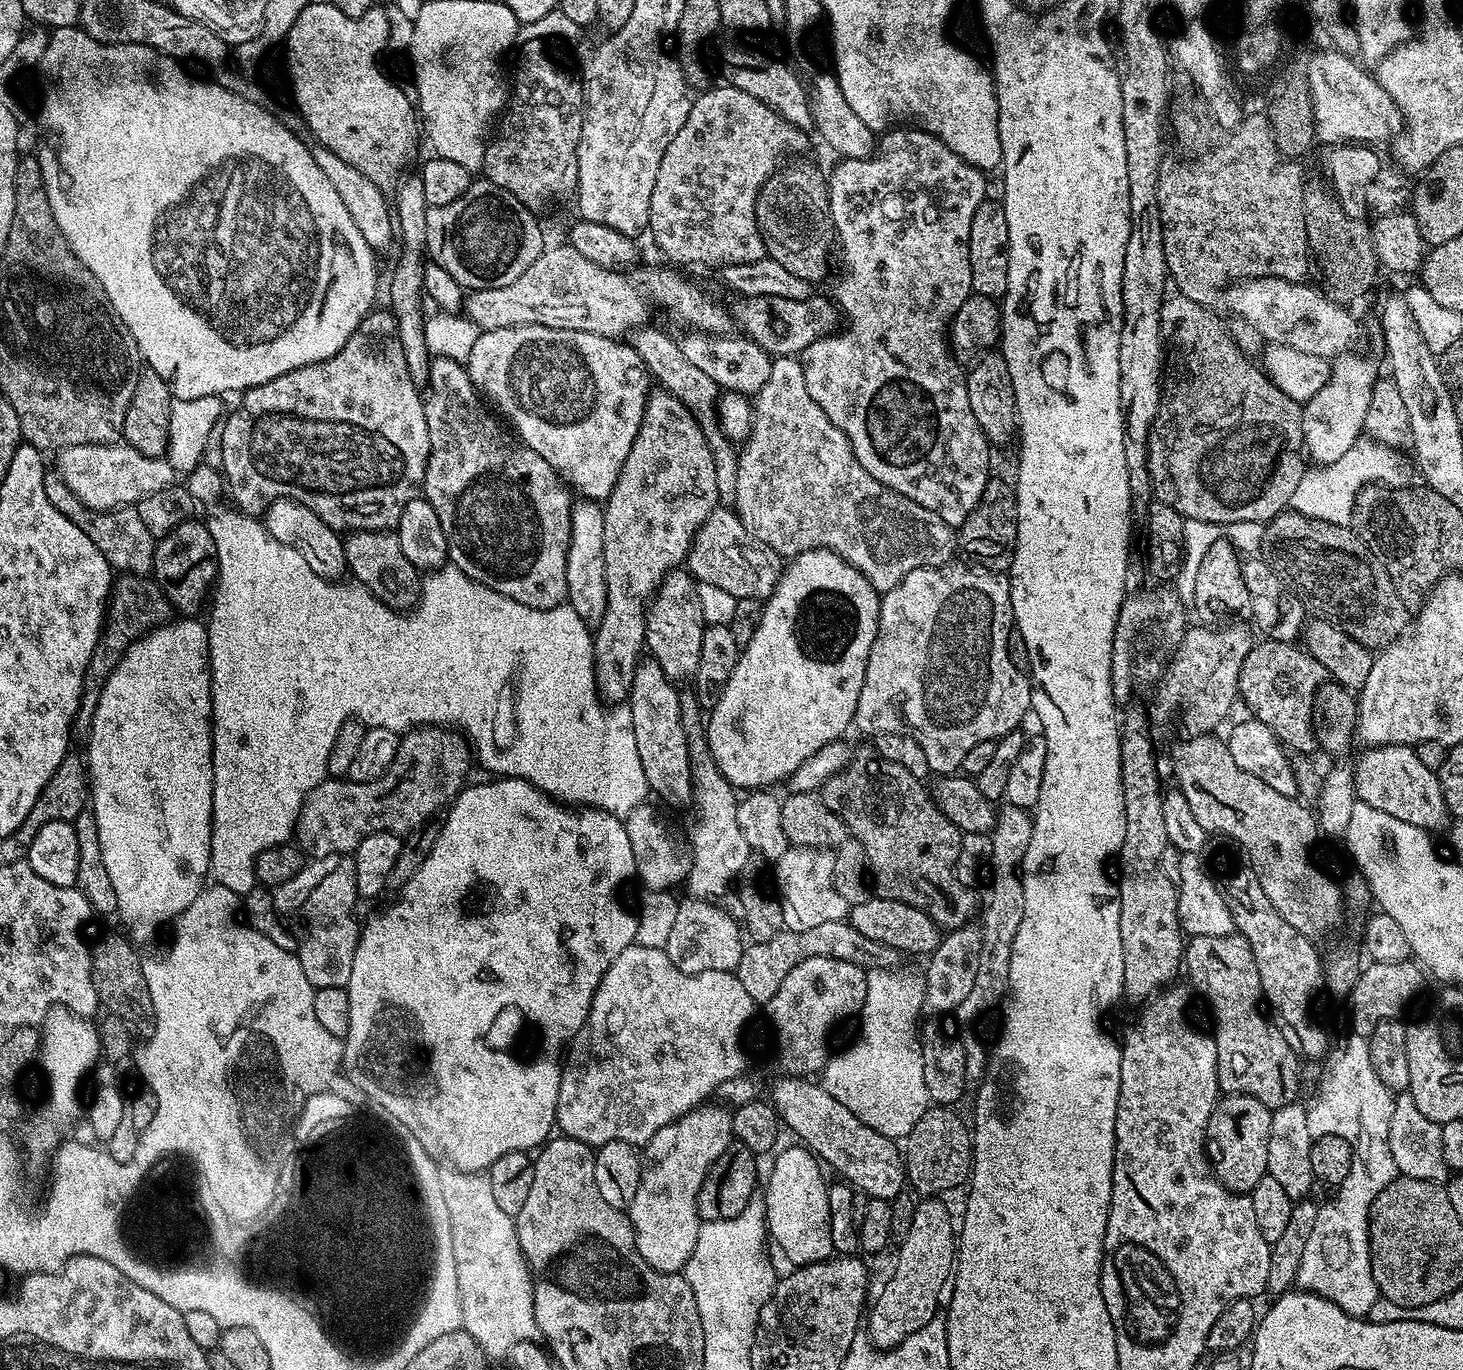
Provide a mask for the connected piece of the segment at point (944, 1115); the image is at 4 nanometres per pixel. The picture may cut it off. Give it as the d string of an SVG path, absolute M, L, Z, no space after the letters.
M946 1106L929 1107L926 1114L914 1124L904 1140L905 1177L909 1185L921 1197L938 1196L946 1190L960 1187L971 1177L972 1135L971 1129Z

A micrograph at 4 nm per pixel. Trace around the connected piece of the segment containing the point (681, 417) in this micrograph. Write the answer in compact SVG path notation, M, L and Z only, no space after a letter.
M667 390L649 391L648 401L642 414L642 426L634 438L634 446L630 446L630 454L626 454L626 462L618 474L618 482L614 482L614 490L608 499L603 501L604 525L602 526L602 546L606 558L606 614L602 614L599 624L594 628L592 642L592 657L594 658L594 670L596 671L596 690L600 693L600 699L605 702L624 702L628 699L628 691L634 682L634 670L638 667L645 651L644 631L648 625L647 607L653 596L656 595L660 583L666 578L668 572L675 572L687 561L688 551L692 549L692 540L696 532L706 522L706 518L718 507L720 495L718 494L718 478L714 474L714 458L700 425L696 423L696 417L684 405L677 396Z

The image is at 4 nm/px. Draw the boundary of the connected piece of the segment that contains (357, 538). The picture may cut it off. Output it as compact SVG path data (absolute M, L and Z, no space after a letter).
M362 530L349 532L343 537L347 571L353 572L355 583L365 584L381 602L397 610L408 610L420 598L422 576L418 569L402 554L402 542L395 531L375 532Z

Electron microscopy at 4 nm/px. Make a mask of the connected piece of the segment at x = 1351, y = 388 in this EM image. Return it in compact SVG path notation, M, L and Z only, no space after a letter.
M1356 355L1335 357L1331 361L1332 373L1326 386L1322 386L1322 390L1318 390L1318 394L1314 394L1314 398L1310 398L1303 405L1304 446L1307 455L1317 460L1317 465L1337 462L1365 431L1366 412L1370 407L1372 388L1378 379L1378 372L1374 361Z

